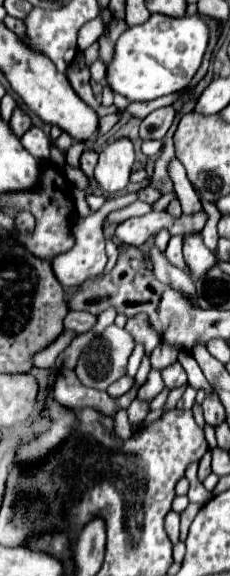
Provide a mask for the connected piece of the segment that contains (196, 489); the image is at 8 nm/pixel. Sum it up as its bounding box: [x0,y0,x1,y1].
[186,464,214,504]

